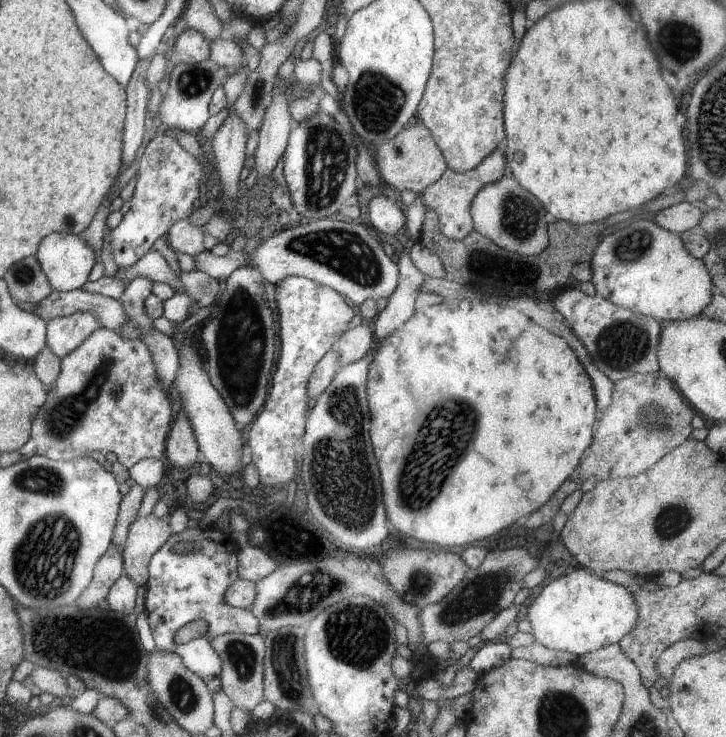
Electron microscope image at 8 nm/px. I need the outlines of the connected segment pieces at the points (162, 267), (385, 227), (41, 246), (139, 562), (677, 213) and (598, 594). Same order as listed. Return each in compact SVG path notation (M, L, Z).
M149 249L136 263L127 268L117 268L114 275L119 282L129 284L136 276L147 276L149 280L168 284L176 294L184 294L180 282L159 252Z
M374 196L367 204L369 224L382 235L395 235L405 224L405 214L395 204L393 198Z
M51 233L44 236L39 242L34 257L45 274L51 291L72 291L81 288L95 262L99 261L98 255L85 244L85 240L78 235Z
M153 513L139 516L129 524L125 544L122 550L122 572L127 575L137 586L144 586L147 582L148 568L151 555L165 544L171 536L171 528L166 518L158 518Z
M683 200L655 212L653 221L657 226L680 235L682 232L699 225L702 212L691 203Z
M573 570L565 576L555 576L549 584L539 590L535 600L527 606L527 622L531 625L531 633L535 641L545 648L567 651L576 657L619 642L625 634L633 630L637 624L637 606L633 602L632 589L603 580L600 575L589 574L585 570Z

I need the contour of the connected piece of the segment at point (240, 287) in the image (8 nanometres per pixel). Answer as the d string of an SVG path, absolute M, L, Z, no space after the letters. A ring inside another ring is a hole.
M249 264L226 275L225 288L217 296L211 322L200 329L207 350L204 367L213 388L227 405L237 427L248 425L265 402L275 354L273 316L264 297L263 277Z

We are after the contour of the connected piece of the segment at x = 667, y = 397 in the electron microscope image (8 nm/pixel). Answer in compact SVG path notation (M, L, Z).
M659 372L635 373L614 382L611 404L595 419L591 442L577 463L580 479L595 476L603 481L639 474L688 437L694 414L674 383Z

